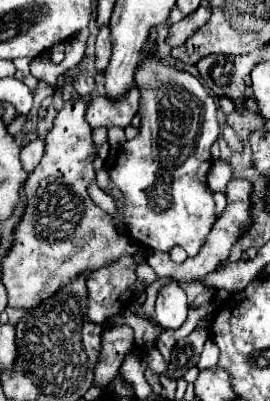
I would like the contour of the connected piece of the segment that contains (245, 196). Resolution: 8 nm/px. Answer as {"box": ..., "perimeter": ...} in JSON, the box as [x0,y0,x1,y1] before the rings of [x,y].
{"box":[147,179,253,281],"perimeter":[[[231,179],[227,183],[227,207],[223,209],[223,215],[217,219],[217,223],[213,225],[211,233],[207,235],[207,241],[203,243],[203,249],[199,251],[197,257],[193,259],[185,259],[181,265],[173,263],[169,253],[161,253],[161,251],[149,251],[147,255],[147,263],[153,267],[153,271],[167,271],[169,277],[177,279],[177,281],[193,281],[199,277],[205,277],[207,273],[217,269],[217,263],[223,261],[225,257],[229,257],[231,247],[239,241],[239,237],[243,237],[249,229],[251,229],[251,191],[253,191],[253,183],[247,179]]]}

